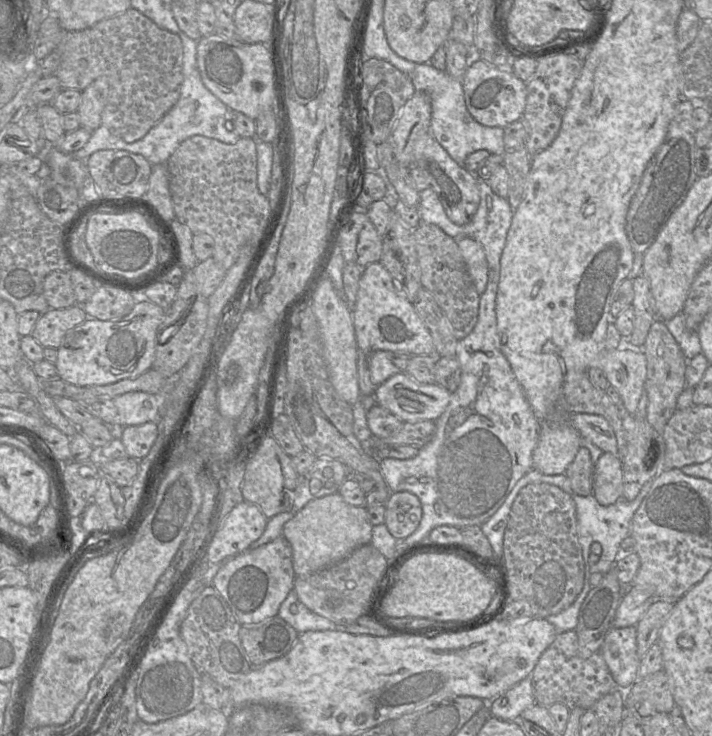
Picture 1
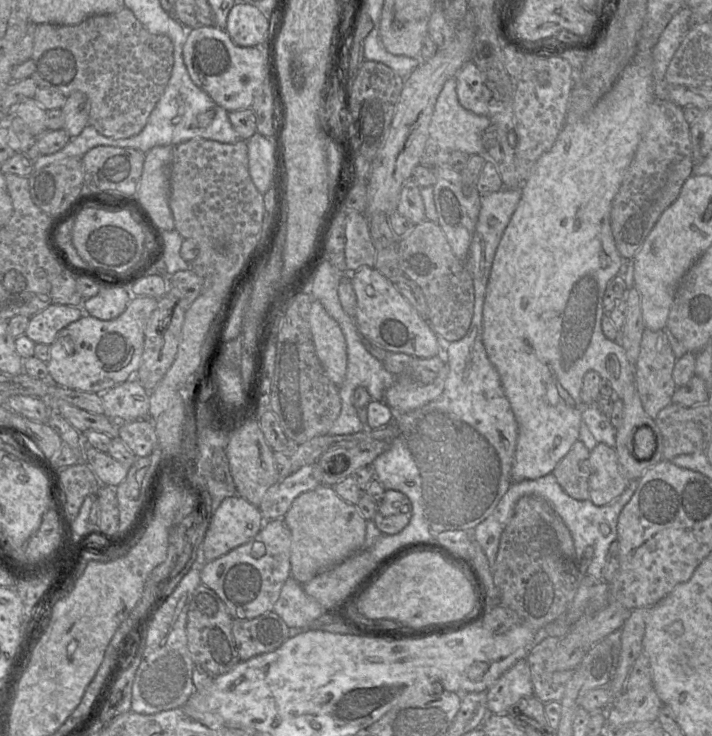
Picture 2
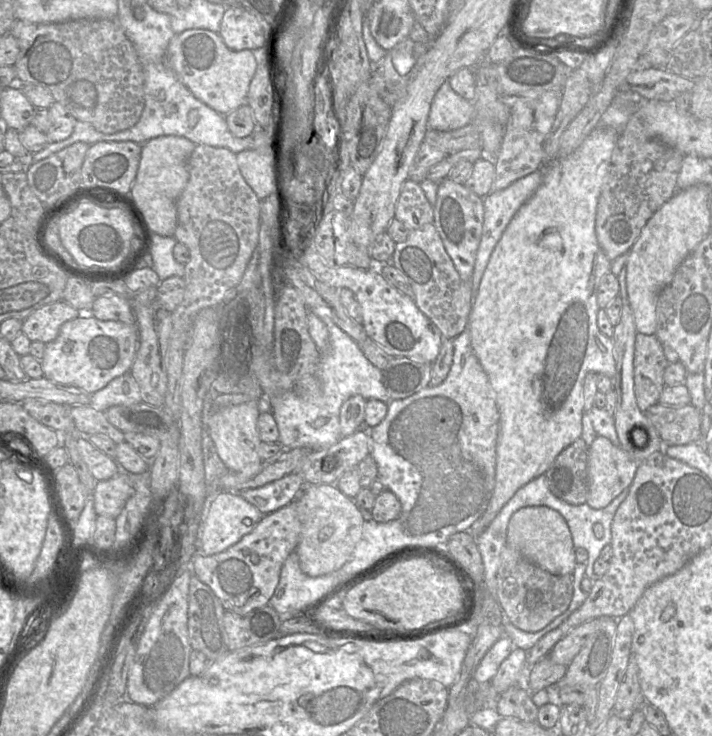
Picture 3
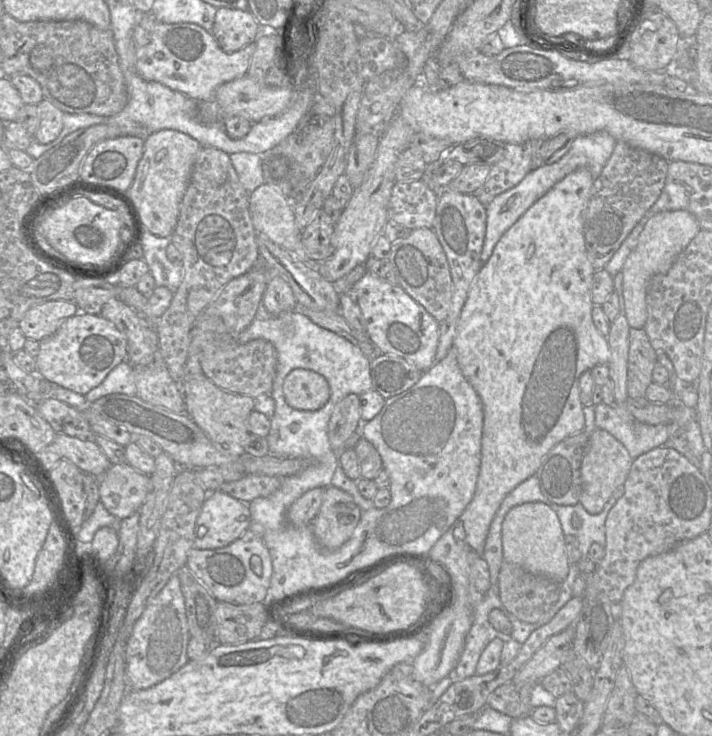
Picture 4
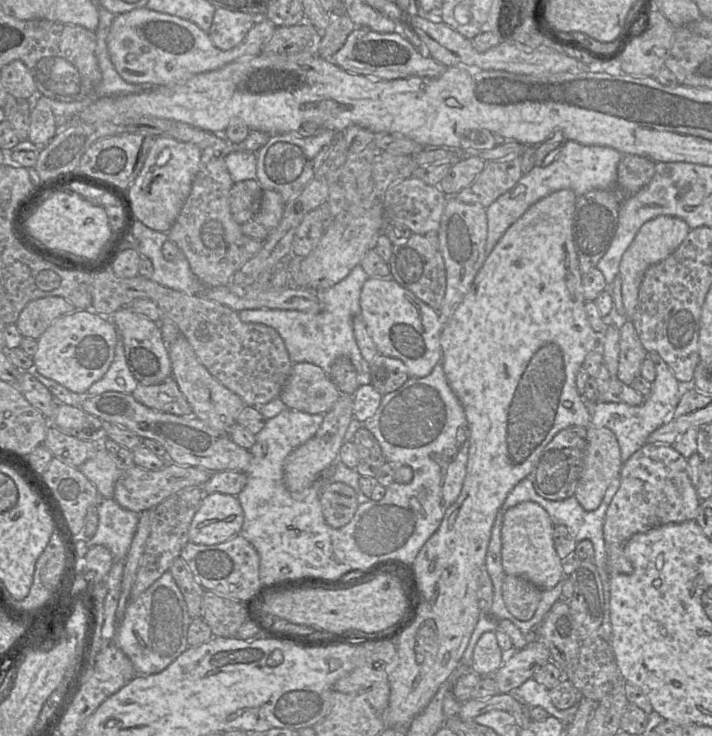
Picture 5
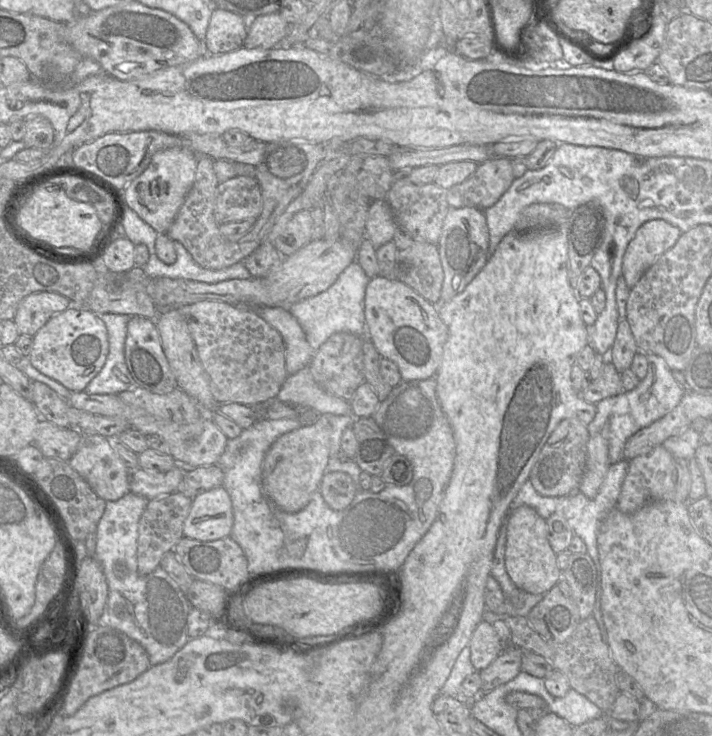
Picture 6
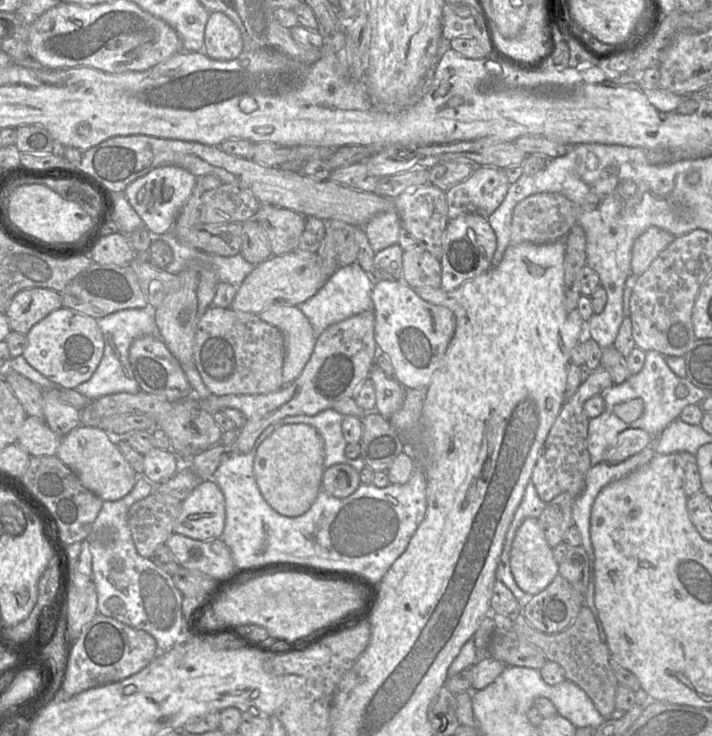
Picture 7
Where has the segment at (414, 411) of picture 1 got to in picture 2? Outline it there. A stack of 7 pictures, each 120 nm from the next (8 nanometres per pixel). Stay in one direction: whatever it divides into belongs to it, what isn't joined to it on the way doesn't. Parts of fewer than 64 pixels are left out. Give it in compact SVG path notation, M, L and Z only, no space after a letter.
M445 363L437 377L426 385L402 385L395 381L385 391L384 402L393 412L404 414L414 411L441 395L448 373L449 366Z

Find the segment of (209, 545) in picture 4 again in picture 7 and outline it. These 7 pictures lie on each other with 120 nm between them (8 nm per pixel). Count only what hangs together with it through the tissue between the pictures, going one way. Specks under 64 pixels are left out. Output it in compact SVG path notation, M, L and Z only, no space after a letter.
M205 479L182 501L174 533L201 541L221 538L225 521L224 495L214 479Z

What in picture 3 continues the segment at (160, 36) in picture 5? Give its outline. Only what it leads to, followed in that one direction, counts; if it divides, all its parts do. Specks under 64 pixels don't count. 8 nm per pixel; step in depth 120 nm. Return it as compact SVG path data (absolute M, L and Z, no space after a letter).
M193 28L173 36L167 57L179 80L197 99L218 113L226 116L247 102L249 86L257 68L256 52L231 50L218 33Z

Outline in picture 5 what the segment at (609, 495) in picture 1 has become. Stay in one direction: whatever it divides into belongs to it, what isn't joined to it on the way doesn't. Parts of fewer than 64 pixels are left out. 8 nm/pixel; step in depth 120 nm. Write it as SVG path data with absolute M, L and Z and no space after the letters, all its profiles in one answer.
M592 425L586 430L587 447L574 496L584 510L594 511L600 506L611 482L615 478L619 478L623 462L621 461L620 448L616 436L611 430L608 428L596 428Z

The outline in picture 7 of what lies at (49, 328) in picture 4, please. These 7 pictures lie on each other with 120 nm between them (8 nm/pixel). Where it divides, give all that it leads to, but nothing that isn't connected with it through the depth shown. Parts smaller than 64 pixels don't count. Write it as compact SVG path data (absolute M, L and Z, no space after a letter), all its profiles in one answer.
M29 288L14 296L5 315L11 331L26 336L35 324L61 307L63 304L59 292L46 288Z

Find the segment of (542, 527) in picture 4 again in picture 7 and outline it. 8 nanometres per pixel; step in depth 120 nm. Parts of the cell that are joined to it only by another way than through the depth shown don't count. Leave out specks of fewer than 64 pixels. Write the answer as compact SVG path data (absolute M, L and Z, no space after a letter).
M537 518L523 520L513 539L510 551L510 568L518 587L527 594L536 595L543 591L559 574L559 563L556 562L551 548Z

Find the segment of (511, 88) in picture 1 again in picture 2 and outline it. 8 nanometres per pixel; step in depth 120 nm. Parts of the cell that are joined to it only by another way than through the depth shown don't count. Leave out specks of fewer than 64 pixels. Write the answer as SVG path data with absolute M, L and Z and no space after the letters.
M472 61L459 70L456 77L456 92L461 106L479 116L489 116L488 102L501 99L501 92L491 92L482 80L482 74Z

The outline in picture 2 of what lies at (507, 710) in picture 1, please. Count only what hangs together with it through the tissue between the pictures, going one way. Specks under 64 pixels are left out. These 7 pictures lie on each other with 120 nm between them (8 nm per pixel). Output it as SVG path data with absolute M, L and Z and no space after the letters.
M526 658L517 661L507 670L487 691L487 705L491 714L506 714L511 705L521 698L533 696L533 686L530 680L530 669Z

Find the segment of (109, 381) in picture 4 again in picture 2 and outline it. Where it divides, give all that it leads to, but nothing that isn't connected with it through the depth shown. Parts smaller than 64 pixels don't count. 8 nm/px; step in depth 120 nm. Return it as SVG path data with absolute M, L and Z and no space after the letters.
M131 378L101 394L104 412L111 420L134 421L148 418L150 392Z

